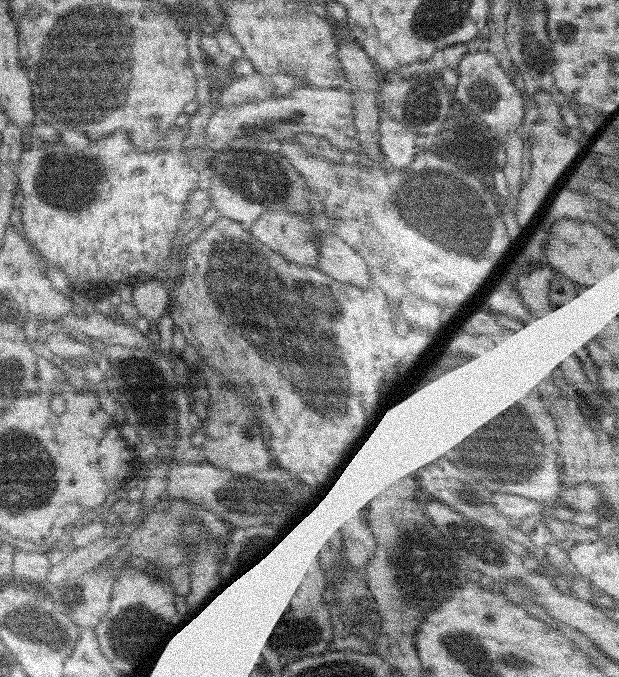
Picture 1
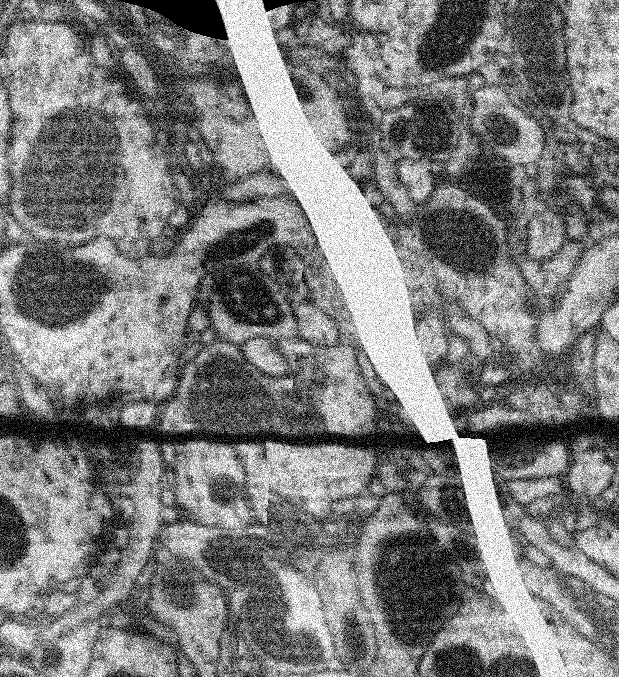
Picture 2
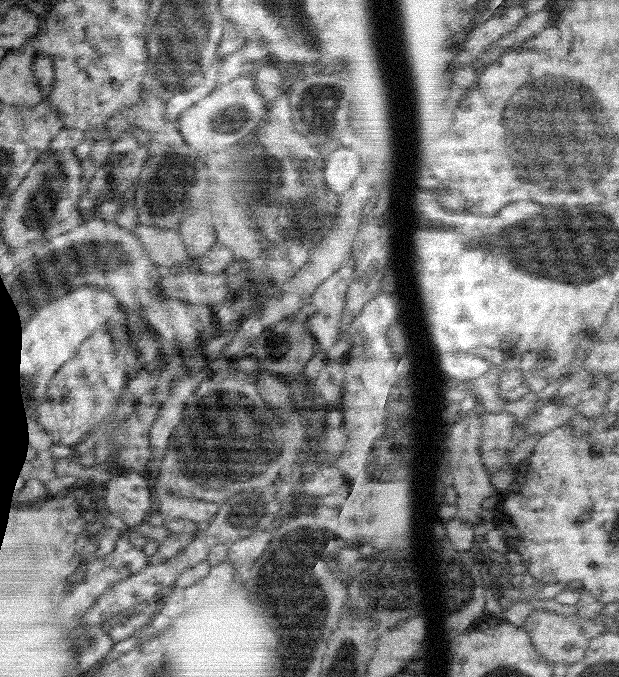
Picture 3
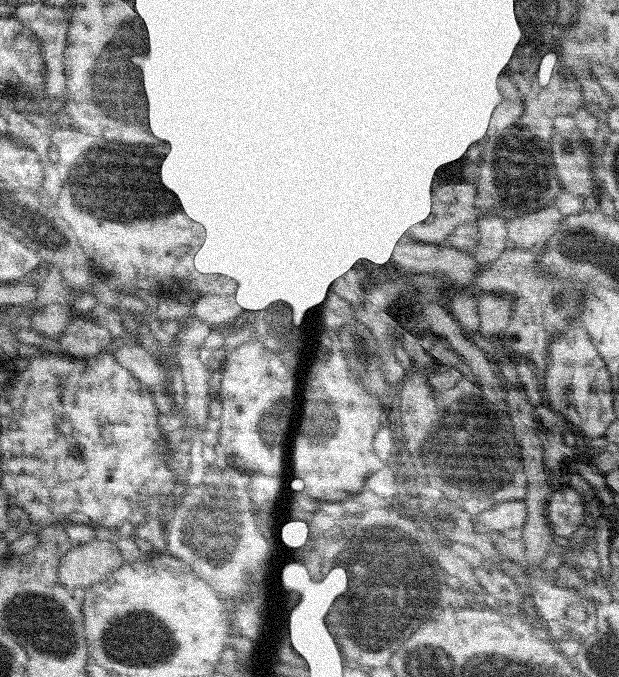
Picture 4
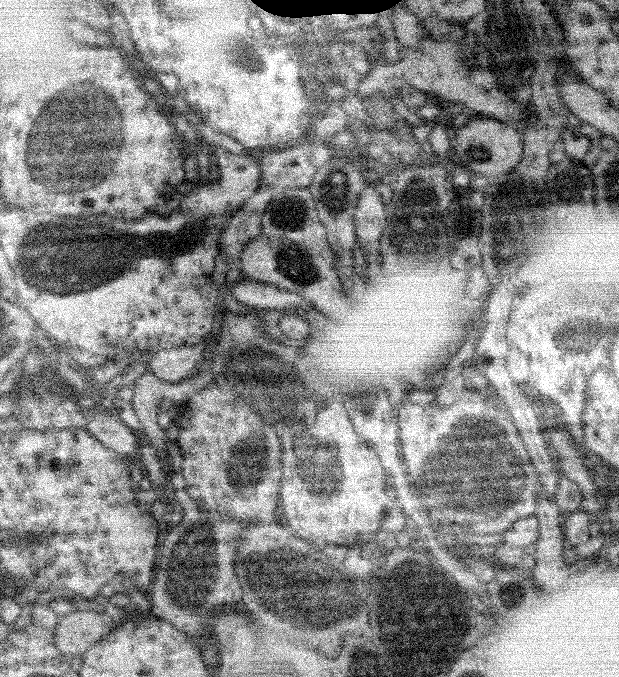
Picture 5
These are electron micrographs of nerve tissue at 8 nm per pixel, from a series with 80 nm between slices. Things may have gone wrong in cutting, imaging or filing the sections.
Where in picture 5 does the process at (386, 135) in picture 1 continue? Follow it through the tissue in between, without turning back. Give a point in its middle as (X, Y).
(371, 221)

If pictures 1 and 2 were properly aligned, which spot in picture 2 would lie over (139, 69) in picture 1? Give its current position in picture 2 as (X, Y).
(124, 178)

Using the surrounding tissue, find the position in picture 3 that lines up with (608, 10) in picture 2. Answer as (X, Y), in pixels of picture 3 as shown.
(103, 4)

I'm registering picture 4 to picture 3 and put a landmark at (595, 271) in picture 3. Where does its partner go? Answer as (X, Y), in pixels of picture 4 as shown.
(92, 209)

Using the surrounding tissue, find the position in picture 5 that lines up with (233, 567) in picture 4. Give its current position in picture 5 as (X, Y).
(210, 623)

